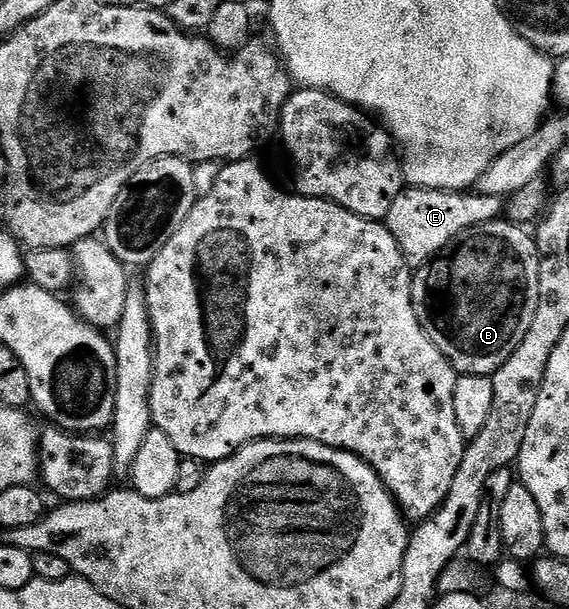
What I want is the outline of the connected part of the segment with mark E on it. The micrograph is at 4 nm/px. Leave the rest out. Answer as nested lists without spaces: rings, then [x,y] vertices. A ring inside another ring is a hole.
[[[406,187],[400,195],[396,195],[396,203],[388,207],[384,224],[392,239],[396,239],[396,247],[400,255],[404,255],[406,264],[417,271],[429,265],[432,258],[443,253],[464,231],[499,220],[503,213],[504,201],[501,197],[477,191]]]

